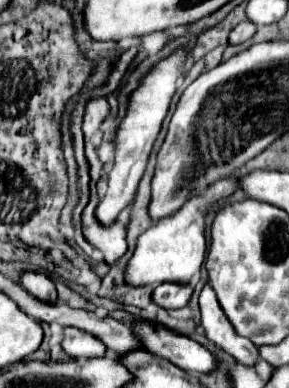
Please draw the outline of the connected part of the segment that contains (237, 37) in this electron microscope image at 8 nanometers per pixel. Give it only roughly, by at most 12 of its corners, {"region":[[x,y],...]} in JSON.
{"region":[[240,22],[230,32],[230,44],[242,44],[256,34],[258,26]]}

